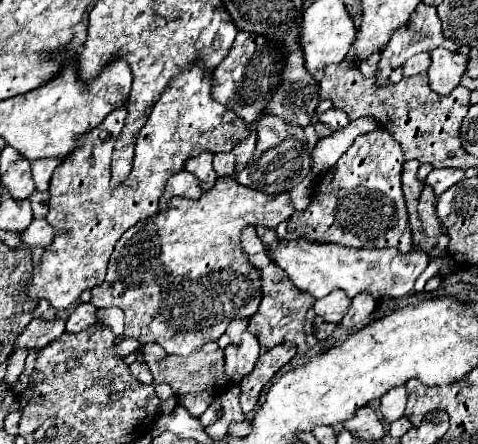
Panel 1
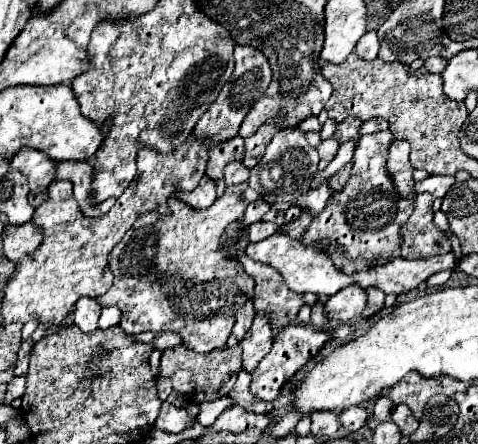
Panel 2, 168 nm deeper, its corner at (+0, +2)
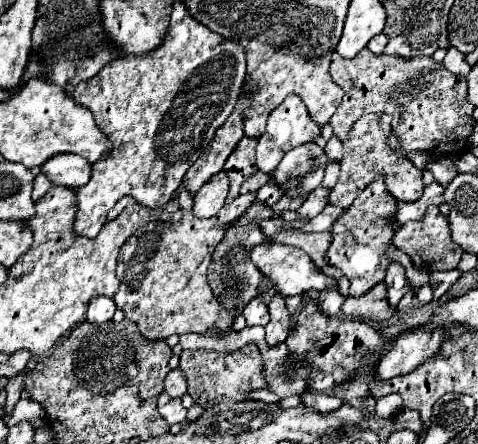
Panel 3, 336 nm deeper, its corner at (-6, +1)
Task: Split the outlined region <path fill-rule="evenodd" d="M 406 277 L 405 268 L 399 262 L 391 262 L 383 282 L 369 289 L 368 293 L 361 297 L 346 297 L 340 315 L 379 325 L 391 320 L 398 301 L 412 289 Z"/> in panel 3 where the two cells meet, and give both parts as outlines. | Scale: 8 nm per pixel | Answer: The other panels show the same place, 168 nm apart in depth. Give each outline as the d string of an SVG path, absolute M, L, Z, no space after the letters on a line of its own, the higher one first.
M399 262L388 265L383 283L387 285L388 302L393 308L396 308L398 301L412 289L406 277L405 268Z
M381 282L361 297L347 296L344 304L342 304L340 315L369 324L380 325L391 320L395 312L395 308L391 307L388 302L387 285Z

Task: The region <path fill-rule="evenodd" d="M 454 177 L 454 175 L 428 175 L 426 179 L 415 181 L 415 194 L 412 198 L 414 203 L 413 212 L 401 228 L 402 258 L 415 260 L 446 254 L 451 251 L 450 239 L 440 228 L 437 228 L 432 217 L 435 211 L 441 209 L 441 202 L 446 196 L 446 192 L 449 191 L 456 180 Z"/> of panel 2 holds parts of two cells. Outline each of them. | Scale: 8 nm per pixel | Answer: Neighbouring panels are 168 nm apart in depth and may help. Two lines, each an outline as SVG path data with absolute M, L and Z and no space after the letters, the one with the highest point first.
M428 175L426 179L415 181L415 194L429 192L433 199L433 210L441 209L441 202L456 178L454 175Z
M414 194L412 201L413 212L401 228L401 257L415 260L450 252L450 239L433 222L435 211L431 194Z

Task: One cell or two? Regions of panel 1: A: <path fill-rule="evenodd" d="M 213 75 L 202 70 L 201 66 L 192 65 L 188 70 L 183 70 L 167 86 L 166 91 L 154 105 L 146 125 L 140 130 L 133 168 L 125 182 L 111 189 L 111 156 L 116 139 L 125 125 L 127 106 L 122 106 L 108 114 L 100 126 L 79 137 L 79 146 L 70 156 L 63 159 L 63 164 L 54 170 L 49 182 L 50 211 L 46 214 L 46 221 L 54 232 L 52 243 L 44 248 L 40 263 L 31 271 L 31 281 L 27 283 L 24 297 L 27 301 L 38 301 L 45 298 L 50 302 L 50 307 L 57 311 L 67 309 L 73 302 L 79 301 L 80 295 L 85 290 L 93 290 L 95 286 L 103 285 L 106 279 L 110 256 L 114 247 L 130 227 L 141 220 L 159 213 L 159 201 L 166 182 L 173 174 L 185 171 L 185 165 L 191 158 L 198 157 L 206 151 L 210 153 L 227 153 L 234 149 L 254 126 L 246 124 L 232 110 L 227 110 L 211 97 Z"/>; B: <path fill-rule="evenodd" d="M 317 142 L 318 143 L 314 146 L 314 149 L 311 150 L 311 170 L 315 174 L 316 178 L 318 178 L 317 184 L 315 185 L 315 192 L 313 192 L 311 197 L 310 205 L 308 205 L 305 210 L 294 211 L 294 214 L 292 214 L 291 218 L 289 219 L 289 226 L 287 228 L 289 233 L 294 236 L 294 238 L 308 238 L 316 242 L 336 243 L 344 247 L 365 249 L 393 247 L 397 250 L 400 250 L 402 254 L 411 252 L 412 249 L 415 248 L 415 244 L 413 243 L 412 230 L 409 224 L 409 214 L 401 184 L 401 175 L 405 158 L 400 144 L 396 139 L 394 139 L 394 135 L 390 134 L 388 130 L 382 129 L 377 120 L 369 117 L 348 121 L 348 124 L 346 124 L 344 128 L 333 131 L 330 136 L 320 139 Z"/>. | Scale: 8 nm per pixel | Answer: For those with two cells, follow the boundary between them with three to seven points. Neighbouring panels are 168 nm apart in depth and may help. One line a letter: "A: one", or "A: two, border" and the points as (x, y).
A: one
B: two, border (380, 127), (362, 133), (335, 163), (318, 178)

